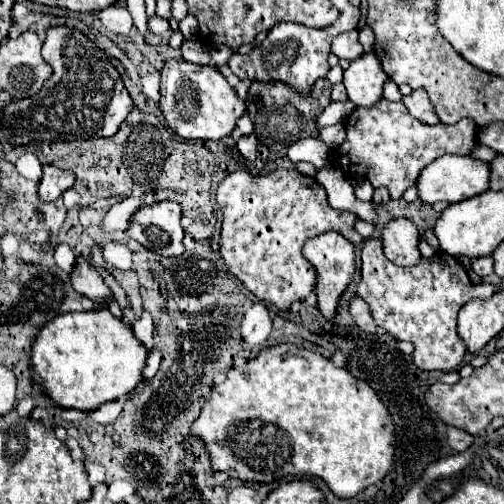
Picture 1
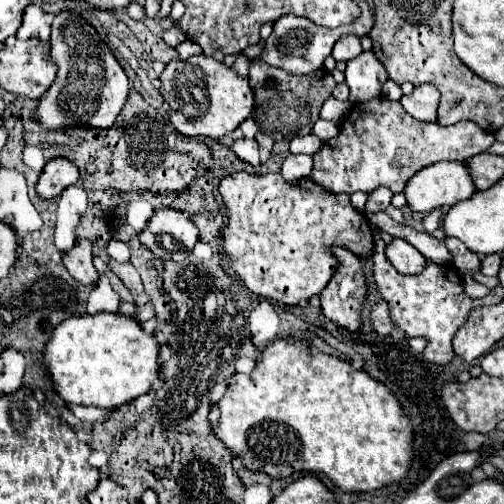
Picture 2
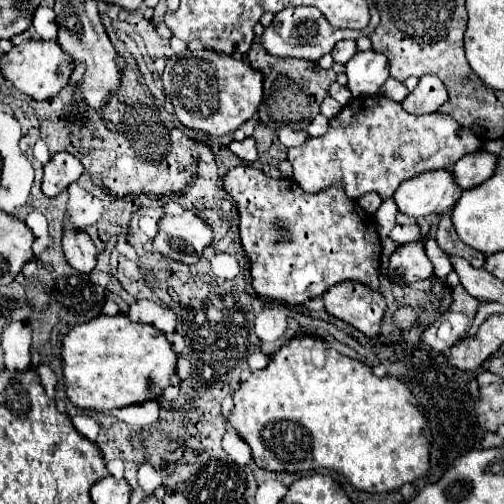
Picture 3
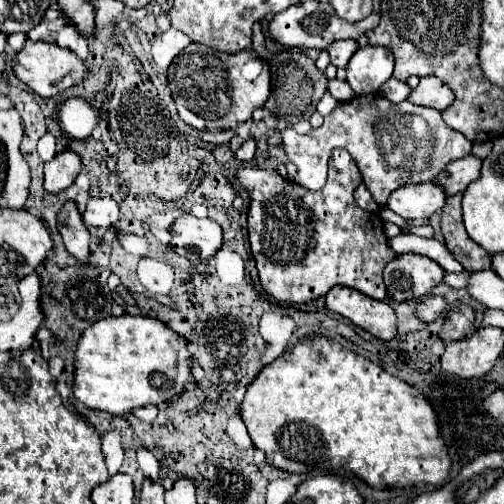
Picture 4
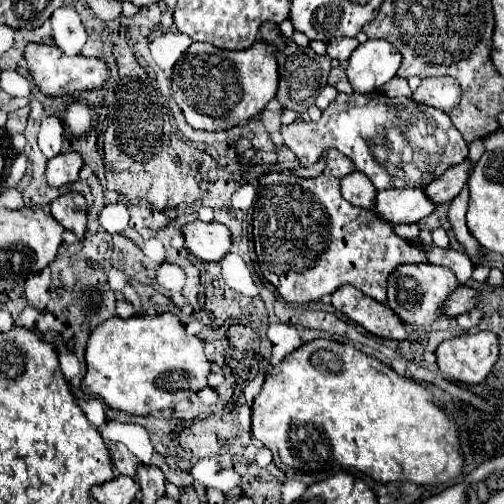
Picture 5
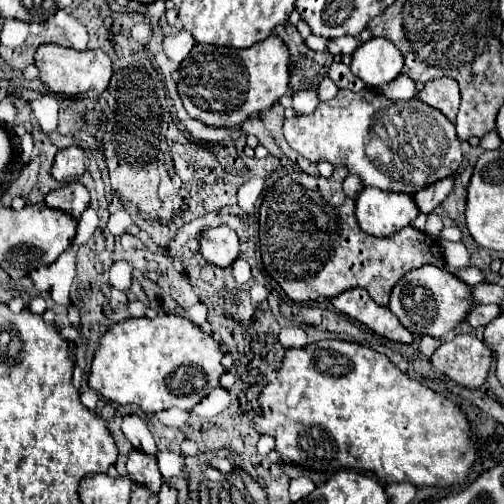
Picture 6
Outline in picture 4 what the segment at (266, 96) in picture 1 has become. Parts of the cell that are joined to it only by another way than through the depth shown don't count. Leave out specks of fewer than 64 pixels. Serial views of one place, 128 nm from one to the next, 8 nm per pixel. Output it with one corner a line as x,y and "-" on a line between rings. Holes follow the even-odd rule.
258,22
254,24
252,48
260,54
262,60
266,60
270,64
270,84
272,84
272,90
270,90
270,96
268,96
264,108
272,116
282,118
288,124
294,124
298,120
308,120
316,112
316,104
318,104
320,96
326,92
326,84
328,84
326,74
322,70
318,70
314,60
308,58
302,52
294,52
294,50
288,50
288,52
282,52
282,54
268,52
266,50
266,38
264,38
262,26

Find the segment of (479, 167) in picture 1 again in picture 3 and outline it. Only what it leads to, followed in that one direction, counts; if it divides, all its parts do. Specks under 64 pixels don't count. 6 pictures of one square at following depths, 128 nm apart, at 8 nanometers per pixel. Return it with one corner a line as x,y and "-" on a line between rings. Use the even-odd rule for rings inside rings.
434,170
420,172
408,180
404,180
394,200
398,210
406,216
428,216
428,214
444,214
448,212
458,198
462,196
462,188
456,184
450,170

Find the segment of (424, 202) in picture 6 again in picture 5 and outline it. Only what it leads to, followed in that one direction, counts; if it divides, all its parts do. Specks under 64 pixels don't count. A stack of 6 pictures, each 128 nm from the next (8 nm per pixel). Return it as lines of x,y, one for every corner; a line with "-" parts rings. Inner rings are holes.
462,162
448,168
440,178
436,178
432,184
426,186
428,198
432,198
432,202
436,204
444,204
456,198
470,176
470,168
472,168
470,162

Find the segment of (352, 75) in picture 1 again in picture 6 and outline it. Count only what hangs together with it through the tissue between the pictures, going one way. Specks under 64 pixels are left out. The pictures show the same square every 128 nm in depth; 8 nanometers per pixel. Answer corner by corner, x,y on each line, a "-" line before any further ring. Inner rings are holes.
370,38
368,42
362,42
352,54
350,70
366,86
378,88
392,82
400,74
402,64
402,54
392,42
386,38

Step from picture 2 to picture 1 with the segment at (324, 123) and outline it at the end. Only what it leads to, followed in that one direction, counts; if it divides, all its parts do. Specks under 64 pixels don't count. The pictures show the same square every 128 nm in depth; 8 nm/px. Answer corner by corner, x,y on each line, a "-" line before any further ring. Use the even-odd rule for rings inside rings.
334,124
334,126
322,128
320,140
322,140
328,148
338,148
338,146
346,140
346,130
344,130
342,124

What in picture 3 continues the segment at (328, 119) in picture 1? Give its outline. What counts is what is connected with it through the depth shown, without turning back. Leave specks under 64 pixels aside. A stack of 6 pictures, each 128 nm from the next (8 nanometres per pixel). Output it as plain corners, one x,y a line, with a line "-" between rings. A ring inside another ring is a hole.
330,96
322,102
322,114
324,114
326,118
334,118
340,110
342,110
342,106
340,106
334,98
330,98

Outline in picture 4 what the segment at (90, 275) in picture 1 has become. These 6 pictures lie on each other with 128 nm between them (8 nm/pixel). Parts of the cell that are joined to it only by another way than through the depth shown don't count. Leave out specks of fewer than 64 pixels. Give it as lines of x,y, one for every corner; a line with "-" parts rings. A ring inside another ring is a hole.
66,202
58,214
58,232
62,234
66,250
80,262
86,264
90,258
90,234
74,202

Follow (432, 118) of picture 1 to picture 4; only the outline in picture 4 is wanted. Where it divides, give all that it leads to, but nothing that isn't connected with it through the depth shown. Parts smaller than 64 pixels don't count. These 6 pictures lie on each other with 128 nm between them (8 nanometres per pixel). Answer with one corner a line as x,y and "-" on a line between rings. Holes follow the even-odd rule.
424,76
420,78
418,88
408,96
408,102
418,106
428,106
436,110
444,110
452,104
454,96
452,90
436,76

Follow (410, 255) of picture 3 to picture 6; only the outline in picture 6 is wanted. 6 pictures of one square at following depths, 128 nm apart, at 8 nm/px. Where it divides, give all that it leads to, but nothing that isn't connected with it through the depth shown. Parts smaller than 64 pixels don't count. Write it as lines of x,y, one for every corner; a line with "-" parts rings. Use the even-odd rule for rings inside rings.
426,264
422,268
416,268
408,272
404,278
396,282
390,294
390,304
388,308
396,314
396,318
408,328
412,334
428,334
442,338
450,334
460,322
466,320
470,308
470,286
464,284
460,278
454,274
446,272
444,268
438,268
434,264

